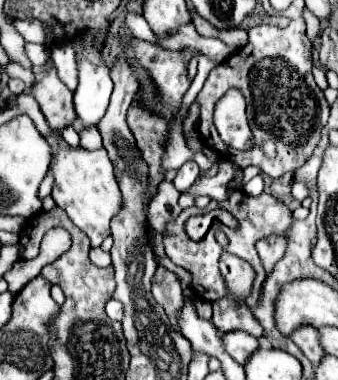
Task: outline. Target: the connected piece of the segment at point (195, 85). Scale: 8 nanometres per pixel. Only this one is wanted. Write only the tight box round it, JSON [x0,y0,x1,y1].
[184,55,216,105]

